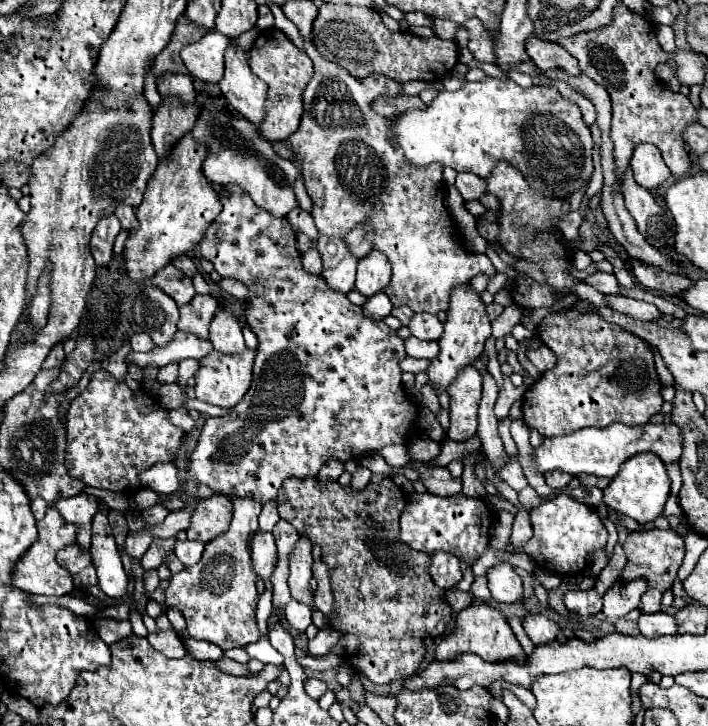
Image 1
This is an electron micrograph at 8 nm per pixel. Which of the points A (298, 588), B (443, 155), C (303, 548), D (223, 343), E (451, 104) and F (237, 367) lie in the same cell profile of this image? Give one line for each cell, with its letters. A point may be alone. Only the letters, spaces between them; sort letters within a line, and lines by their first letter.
A C
B E
D
F

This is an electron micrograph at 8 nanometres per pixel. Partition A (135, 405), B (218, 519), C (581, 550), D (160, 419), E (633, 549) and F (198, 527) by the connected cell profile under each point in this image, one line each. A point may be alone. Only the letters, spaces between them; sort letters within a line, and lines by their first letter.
A D
B F
C
E

